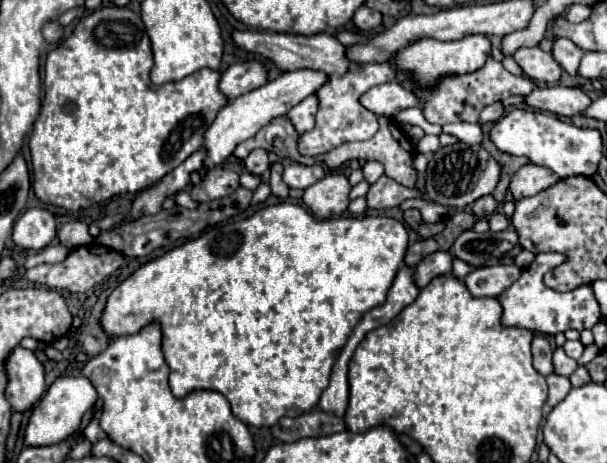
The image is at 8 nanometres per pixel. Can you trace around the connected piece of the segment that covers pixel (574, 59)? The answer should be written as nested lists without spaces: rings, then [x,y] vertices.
[[[555,39],[555,43],[553,43],[553,57],[569,75],[577,73],[583,53],[585,51],[579,49],[571,39]]]

